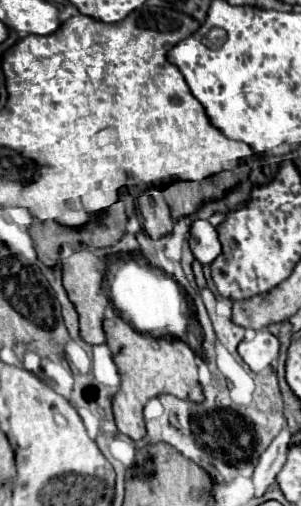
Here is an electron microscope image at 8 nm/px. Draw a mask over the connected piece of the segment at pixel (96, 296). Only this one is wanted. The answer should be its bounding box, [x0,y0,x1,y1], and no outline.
[61,249,109,345]

